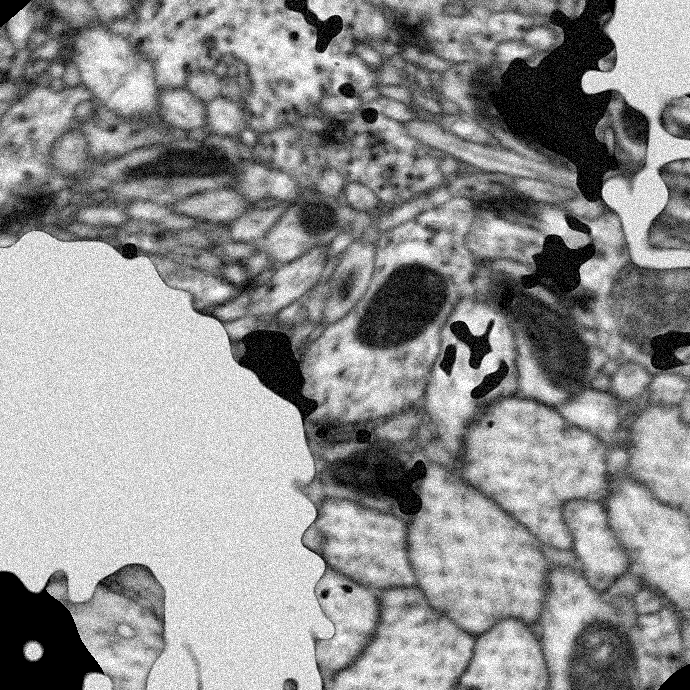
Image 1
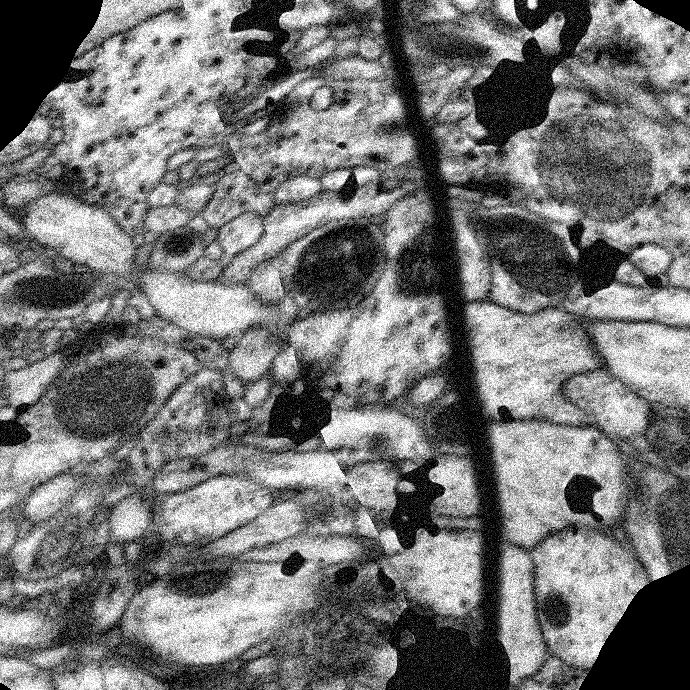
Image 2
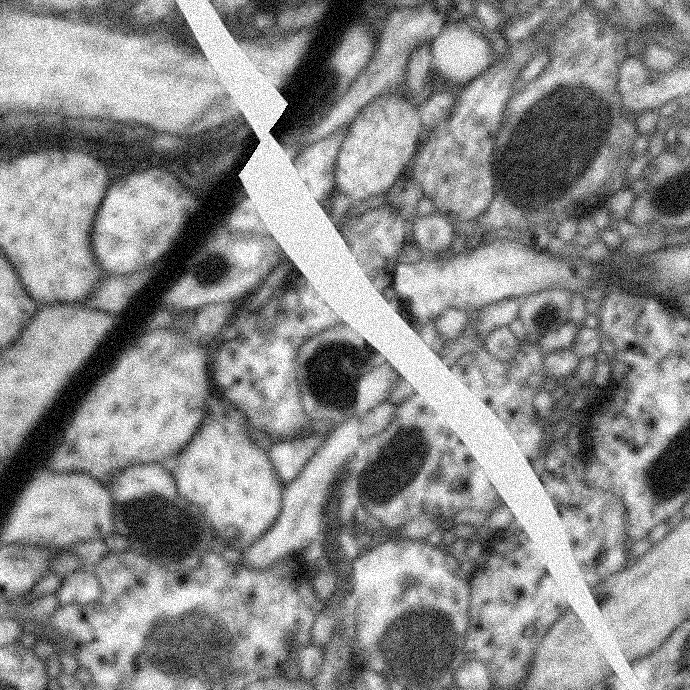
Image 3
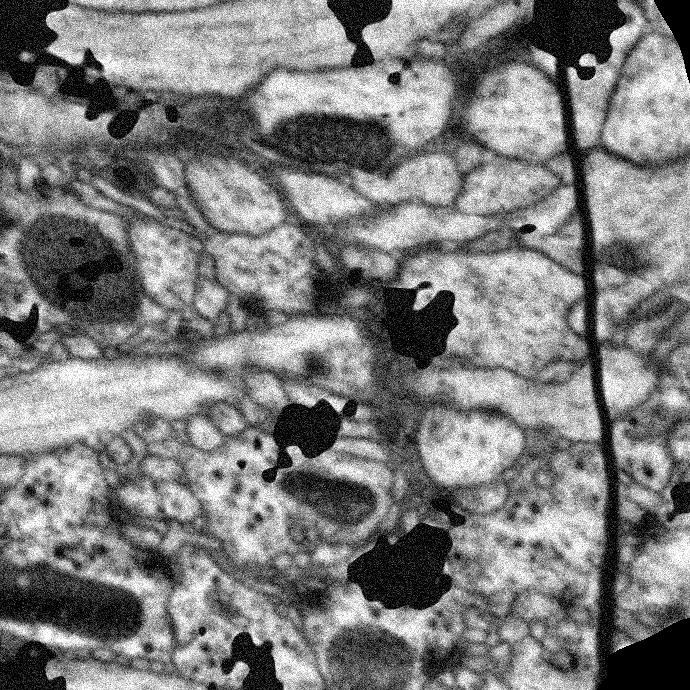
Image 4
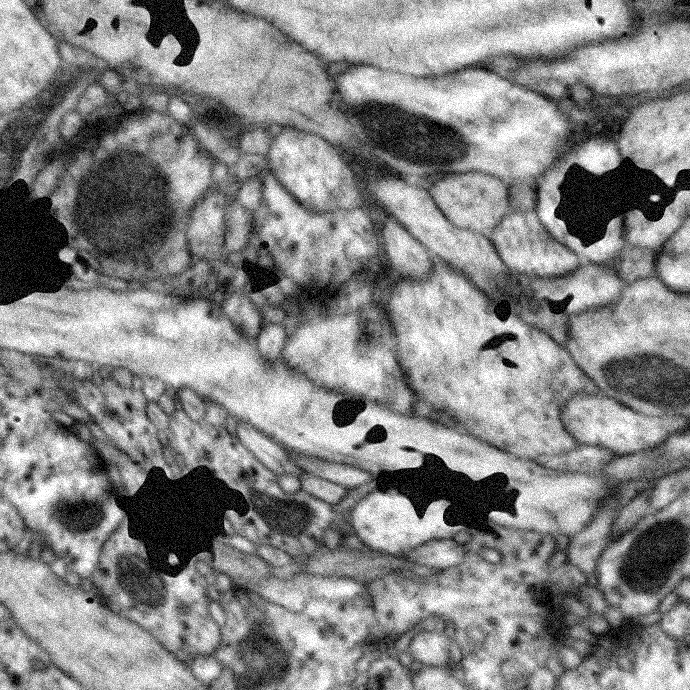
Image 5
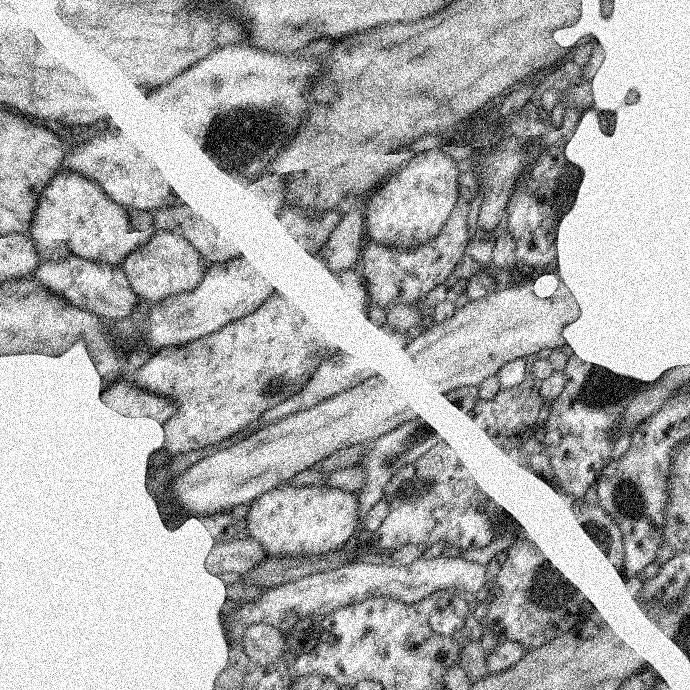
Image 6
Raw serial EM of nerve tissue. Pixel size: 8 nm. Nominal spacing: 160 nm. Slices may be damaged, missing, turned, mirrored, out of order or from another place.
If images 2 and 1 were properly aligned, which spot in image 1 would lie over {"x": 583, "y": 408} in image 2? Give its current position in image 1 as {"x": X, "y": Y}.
{"x": 558, "y": 529}

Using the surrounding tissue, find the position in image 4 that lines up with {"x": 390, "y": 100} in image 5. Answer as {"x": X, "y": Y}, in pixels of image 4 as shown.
{"x": 331, "y": 107}

